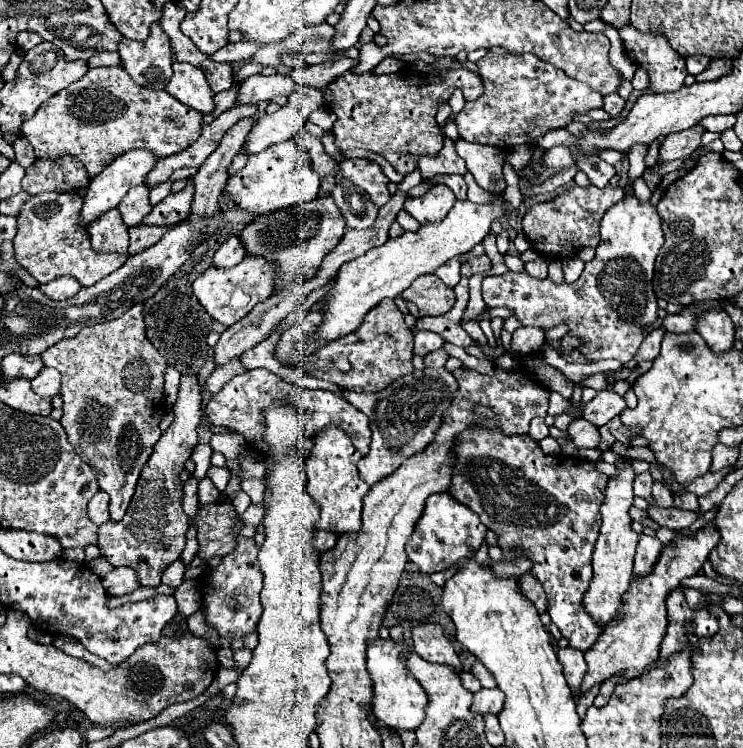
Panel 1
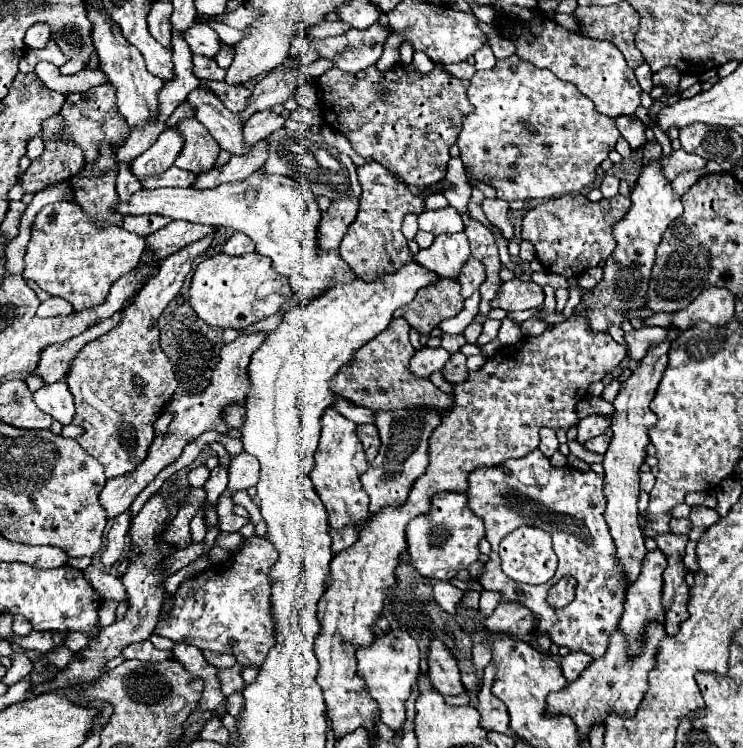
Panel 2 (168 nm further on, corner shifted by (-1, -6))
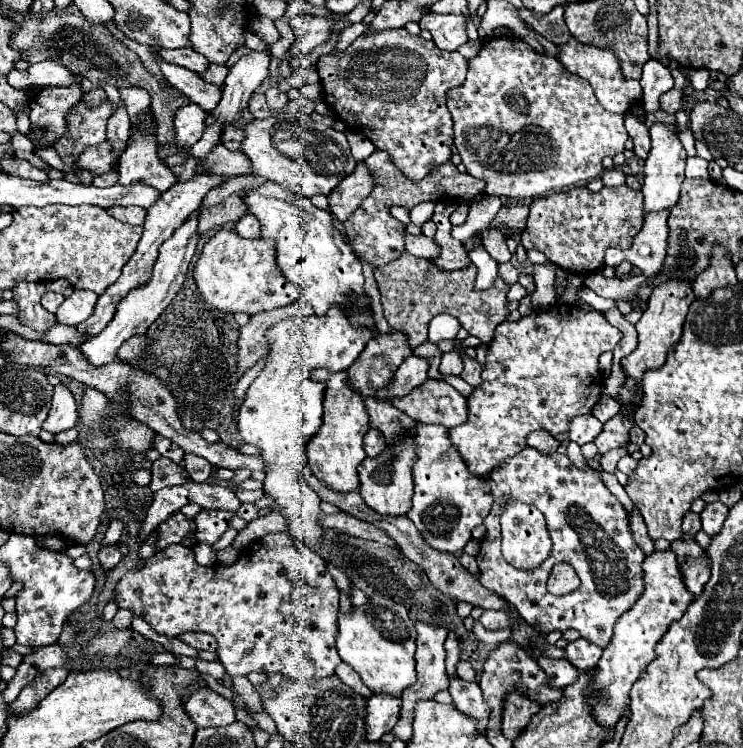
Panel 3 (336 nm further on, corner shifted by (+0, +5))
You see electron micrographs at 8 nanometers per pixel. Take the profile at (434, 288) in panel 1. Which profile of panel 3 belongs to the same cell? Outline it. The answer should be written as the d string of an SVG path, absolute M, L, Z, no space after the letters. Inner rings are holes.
M404 252L398 260L386 264L384 268L376 268L374 278L382 294L384 318L392 328L408 334L412 348L420 346L428 338L428 322L436 314L446 312L456 316L460 324L468 330L468 334L480 338L480 342L486 344L490 344L494 336L494 328L500 322L504 322L504 318L508 316L506 292L510 286L504 284L502 278L498 278L490 290L474 292L474 278L476 278L474 264L462 270L448 272L448 270L440 270L430 260L422 260Z

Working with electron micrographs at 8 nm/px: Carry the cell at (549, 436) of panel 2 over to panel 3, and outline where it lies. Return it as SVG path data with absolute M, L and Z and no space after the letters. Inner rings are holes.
M538 430L538 432L532 432L532 434L528 436L528 446L534 446L536 450L540 450L540 452L544 452L544 454L556 452L558 444L560 444L560 442L558 442L550 432Z

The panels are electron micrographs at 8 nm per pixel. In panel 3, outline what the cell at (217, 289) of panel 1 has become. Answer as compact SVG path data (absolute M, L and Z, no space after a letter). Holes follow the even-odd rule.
M220 230L202 248L194 268L194 282L202 300L220 312L244 312L248 316L262 310L274 310L300 298L300 288L288 282L276 266L272 240L246 240L234 230Z

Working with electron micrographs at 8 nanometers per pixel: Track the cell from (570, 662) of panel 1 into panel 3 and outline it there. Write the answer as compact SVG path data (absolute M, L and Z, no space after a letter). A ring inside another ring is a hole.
M578 638L566 646L566 660L570 660L570 664L574 664L578 670L594 668L600 656L602 656L602 648L598 648L596 644L584 638Z

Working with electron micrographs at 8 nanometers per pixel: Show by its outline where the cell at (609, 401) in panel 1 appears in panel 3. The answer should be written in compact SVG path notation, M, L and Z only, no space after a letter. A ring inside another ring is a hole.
M592 414L590 416L578 416L570 422L568 438L582 446L586 442L592 442L600 430L602 430L602 422L598 418L594 418Z

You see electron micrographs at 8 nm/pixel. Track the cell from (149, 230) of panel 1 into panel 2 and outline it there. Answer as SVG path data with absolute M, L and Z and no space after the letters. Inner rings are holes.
M171 221L167 227L155 231L155 235L149 235L145 241L147 241L147 247L153 249L155 257L161 261L167 255L177 253L185 245L211 235L211 231L217 231L217 227L187 223L187 221Z

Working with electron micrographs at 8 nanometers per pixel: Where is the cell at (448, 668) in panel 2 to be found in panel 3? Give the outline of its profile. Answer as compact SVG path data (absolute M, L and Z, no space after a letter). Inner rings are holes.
M448 676L448 680L450 680L448 692L454 698L454 706L464 714L474 716L478 720L478 732L484 732L486 724L488 724L490 708L482 698L480 686L472 684L472 682L466 682L466 680L458 678L458 676Z

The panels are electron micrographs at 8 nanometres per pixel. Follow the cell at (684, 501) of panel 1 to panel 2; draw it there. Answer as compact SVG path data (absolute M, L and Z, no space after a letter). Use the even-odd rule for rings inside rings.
M695 507L695 509L691 511L693 529L691 529L689 539L691 539L691 541L697 541L697 539L699 539L711 525L715 525L719 519L721 519L721 515L719 515L715 509L709 509L709 507Z

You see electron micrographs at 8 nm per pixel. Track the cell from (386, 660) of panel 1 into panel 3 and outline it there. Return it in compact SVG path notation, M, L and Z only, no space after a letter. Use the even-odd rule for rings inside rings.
M372 596L368 604L352 608L350 614L338 614L338 636L336 648L340 658L350 664L372 690L372 694L390 694L398 698L404 688L414 684L414 650L416 632L414 622L402 604L392 602L386 596Z

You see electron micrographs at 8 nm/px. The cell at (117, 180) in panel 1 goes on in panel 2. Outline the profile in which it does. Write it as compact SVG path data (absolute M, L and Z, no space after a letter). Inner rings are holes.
M173 127L171 129L165 129L159 139L143 153L139 155L133 165L131 165L131 173L135 177L143 177L143 175L159 175L163 171L167 171L177 155L181 153L183 149L183 137L179 131L175 131Z

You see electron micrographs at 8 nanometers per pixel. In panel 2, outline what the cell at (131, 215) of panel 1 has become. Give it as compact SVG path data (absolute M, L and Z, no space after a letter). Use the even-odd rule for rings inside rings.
M119 161L117 163L117 179L115 179L115 189L119 199L129 199L129 195L133 195L135 191L141 189L141 183L137 177L133 177L133 173L129 171L129 165Z

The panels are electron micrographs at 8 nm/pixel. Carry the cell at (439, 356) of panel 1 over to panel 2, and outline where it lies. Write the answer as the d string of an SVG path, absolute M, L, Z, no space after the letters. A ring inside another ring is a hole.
M455 353L455 355L449 357L447 367L441 371L449 383L461 383L461 381L467 379L469 371L467 371L465 361L467 361L467 357L463 353Z

